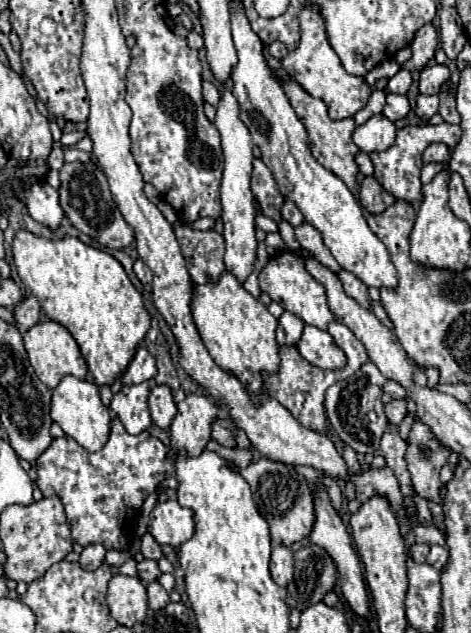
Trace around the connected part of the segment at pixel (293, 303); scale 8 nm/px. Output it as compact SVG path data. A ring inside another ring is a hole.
M283 251L283 253L279 253L279 255L275 255L275 257L271 257L267 261L267 265L259 273L259 285L261 285L263 293L267 293L285 311L301 317L307 325L313 325L317 329L327 329L327 323L335 319L333 313L327 307L323 285L319 285L307 273L307 269L303 267L303 263L291 251Z

